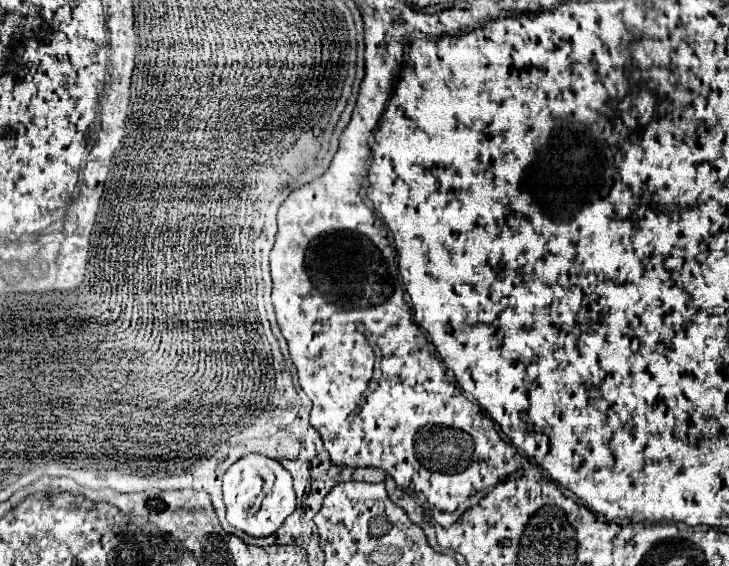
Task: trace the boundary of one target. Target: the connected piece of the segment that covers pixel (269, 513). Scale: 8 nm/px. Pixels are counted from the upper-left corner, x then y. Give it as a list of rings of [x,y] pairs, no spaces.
[[[256,453],[244,455],[224,473],[222,491],[226,503],[226,521],[252,537],[268,537],[276,533],[276,529],[280,529],[280,525],[296,509],[292,475],[278,461]]]

